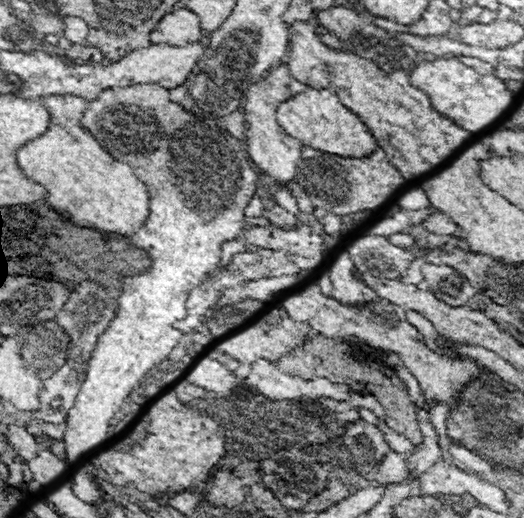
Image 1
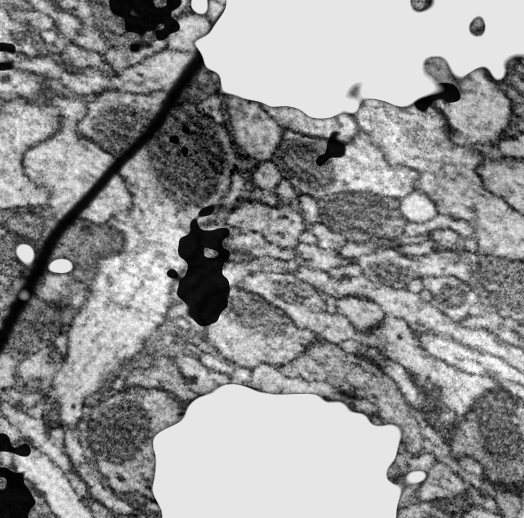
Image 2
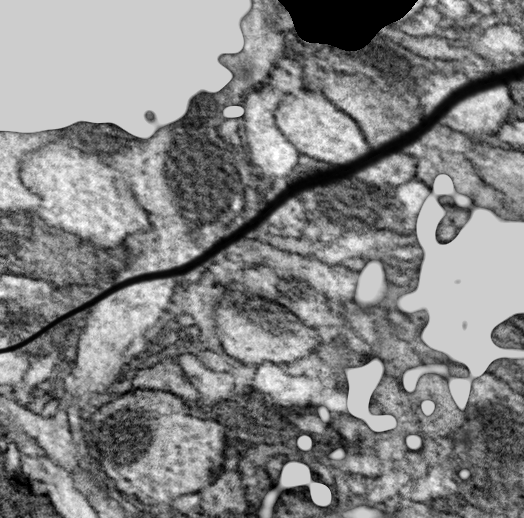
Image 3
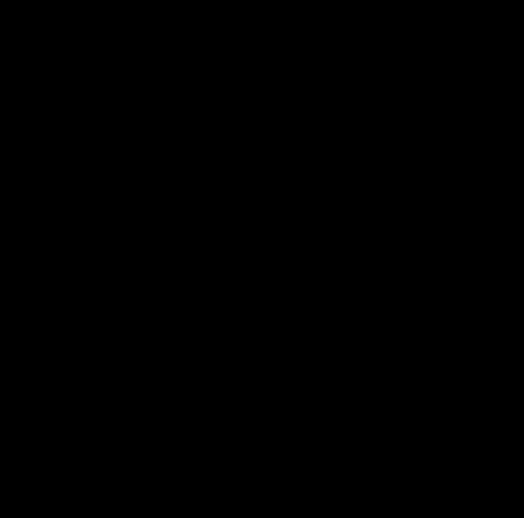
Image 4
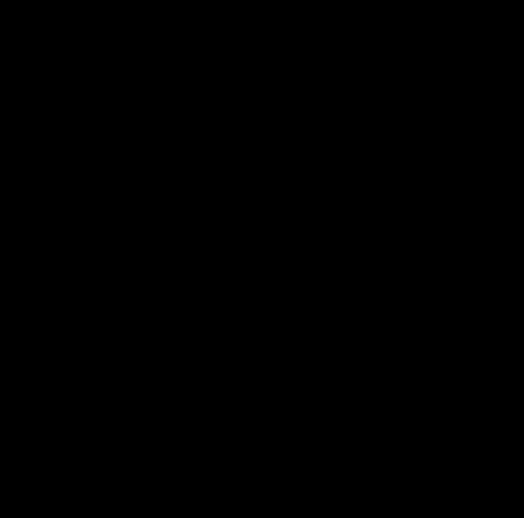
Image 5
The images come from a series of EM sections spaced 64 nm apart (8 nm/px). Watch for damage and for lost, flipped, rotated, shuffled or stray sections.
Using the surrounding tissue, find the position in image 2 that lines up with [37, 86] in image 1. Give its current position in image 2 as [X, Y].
[39, 86]

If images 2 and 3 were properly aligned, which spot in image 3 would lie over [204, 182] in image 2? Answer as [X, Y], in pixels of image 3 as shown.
[219, 201]

